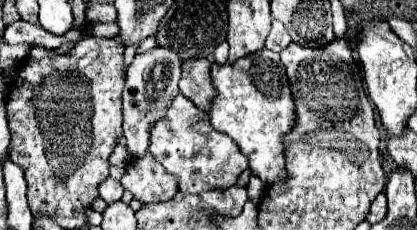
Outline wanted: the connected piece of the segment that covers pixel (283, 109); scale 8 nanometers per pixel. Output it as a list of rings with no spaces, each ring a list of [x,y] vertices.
[[[262,50],[256,56],[238,60],[234,66],[214,64],[212,82],[218,90],[210,112],[212,126],[236,142],[240,152],[248,158],[248,168],[262,180],[264,186],[286,180],[288,174],[284,170],[284,136],[296,124],[296,108],[292,102],[284,64],[280,62],[280,54]]]

